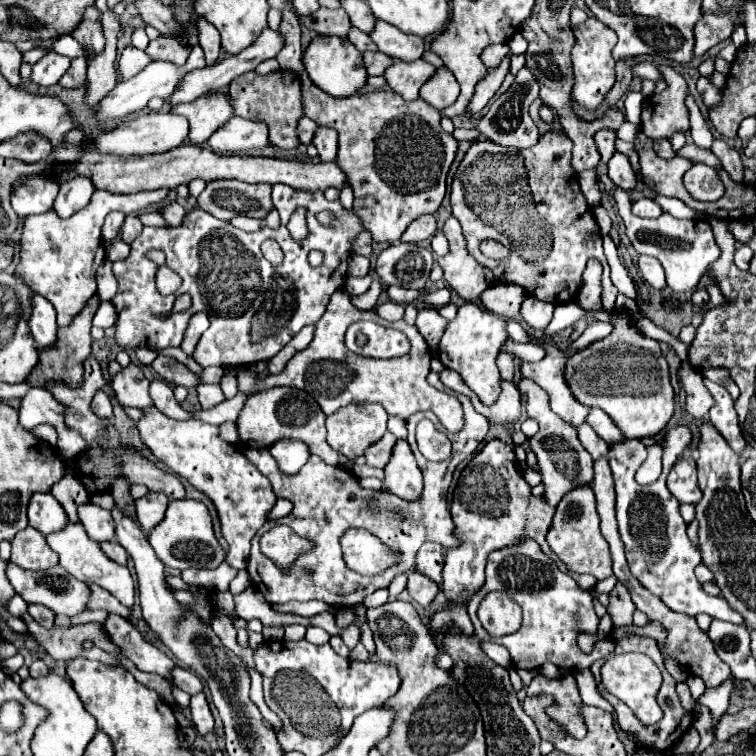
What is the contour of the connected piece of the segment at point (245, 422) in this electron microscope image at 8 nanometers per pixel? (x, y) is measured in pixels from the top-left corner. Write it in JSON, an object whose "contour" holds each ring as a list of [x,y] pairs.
{"contour":[[[280,386],[280,388],[268,388],[258,394],[252,394],[248,398],[242,414],[238,416],[236,424],[238,424],[238,436],[248,448],[268,448],[282,438],[296,438],[296,440],[304,442],[312,454],[318,454],[326,464],[346,466],[348,464],[346,456],[332,450],[330,444],[326,442],[324,418],[326,416],[322,412],[322,408],[316,404],[316,400],[308,392],[298,390],[298,388]]]}

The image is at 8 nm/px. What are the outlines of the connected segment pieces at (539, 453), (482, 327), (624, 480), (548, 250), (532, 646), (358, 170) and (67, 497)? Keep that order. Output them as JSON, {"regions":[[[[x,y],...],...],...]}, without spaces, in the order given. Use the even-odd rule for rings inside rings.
{"regions":[[[[522,378],[518,382],[520,394],[526,398],[526,414],[534,420],[538,420],[540,430],[536,436],[532,436],[530,450],[536,454],[538,460],[538,472],[542,474],[542,486],[544,486],[544,500],[550,506],[556,506],[560,502],[560,496],[564,492],[576,488],[576,484],[590,484],[592,482],[592,456],[586,452],[586,448],[580,444],[576,430],[572,424],[566,424],[548,408],[548,394],[532,380]]],[[[464,302],[458,308],[458,316],[448,324],[448,328],[440,340],[438,358],[442,360],[442,364],[446,368],[456,370],[484,406],[492,406],[500,396],[502,378],[500,378],[498,366],[496,366],[496,356],[506,338],[508,336],[504,332],[502,316],[496,316],[496,314],[484,310],[476,302]]],[[[676,426],[666,432],[664,456],[662,456],[664,468],[662,468],[660,478],[650,486],[640,486],[634,478],[636,470],[640,468],[640,464],[646,460],[646,454],[648,454],[642,440],[624,438],[622,442],[608,446],[610,468],[614,474],[616,518],[622,542],[626,546],[626,560],[628,560],[632,574],[644,584],[644,588],[660,596],[668,604],[668,608],[688,614],[688,616],[706,612],[712,618],[718,618],[724,622],[743,624],[742,616],[734,608],[730,608],[730,604],[724,598],[708,596],[702,592],[700,582],[694,576],[694,568],[702,560],[700,550],[694,548],[690,542],[686,542],[686,522],[680,516],[680,508],[678,510],[680,502],[672,496],[672,492],[666,486],[668,472],[672,470],[676,458],[684,452],[688,442],[690,442],[690,432],[686,426]],[[670,498],[672,498],[672,504],[667,504]],[[680,546],[682,546],[682,552],[680,552]]],[[[562,128],[542,134],[538,144],[524,150],[524,156],[518,150],[480,136],[464,154],[450,190],[452,214],[462,224],[468,252],[490,268],[496,280],[524,286],[530,296],[554,304],[576,298],[582,288],[584,266],[590,258],[598,258],[606,266],[598,222],[584,200],[570,164],[572,146],[572,140]],[[508,224],[514,226],[514,232],[522,232],[524,258],[514,248],[506,260],[486,258],[480,252],[480,244],[484,240],[504,244],[504,236],[494,226],[506,226],[506,232],[512,232]]],[[[526,540],[518,546],[508,546],[502,550],[494,550],[488,556],[486,564],[486,582],[482,590],[474,592],[472,598],[468,600],[468,614],[474,624],[474,634],[482,642],[492,641],[494,638],[482,628],[476,610],[480,600],[492,592],[492,590],[502,590],[510,592],[510,598],[522,608],[522,626],[514,635],[504,636],[507,638],[497,638],[497,640],[510,650],[512,664],[516,668],[526,668],[526,670],[538,670],[544,662],[552,662],[558,668],[578,672],[588,668],[594,660],[600,660],[604,654],[610,654],[614,650],[614,640],[608,636],[598,638],[592,652],[586,654],[580,650],[576,638],[580,632],[588,632],[592,636],[598,634],[598,622],[600,618],[594,612],[592,598],[588,590],[582,590],[568,574],[560,572],[554,560],[542,552],[542,548],[534,540]]],[[[306,72],[302,80],[302,104],[304,116],[316,124],[332,126],[338,132],[338,156],[336,164],[344,170],[348,182],[354,188],[354,208],[364,220],[364,228],[376,242],[398,242],[408,224],[424,214],[434,214],[446,192],[446,174],[454,160],[458,142],[452,134],[440,128],[440,114],[422,98],[404,100],[392,90],[374,90],[368,94],[354,94],[348,98],[334,98],[312,84]]],[[[64,472],[62,480],[52,486],[50,494],[60,502],[70,522],[78,522],[78,506],[90,502],[88,492],[84,492],[84,486],[80,484],[80,480],[68,472]]]]}

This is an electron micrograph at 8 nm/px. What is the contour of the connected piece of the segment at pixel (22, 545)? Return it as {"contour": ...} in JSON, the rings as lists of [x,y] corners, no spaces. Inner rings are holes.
{"contour":[[[32,526],[20,530],[12,540],[12,556],[10,562],[18,564],[24,570],[48,570],[58,564],[56,554],[46,544],[44,536],[36,532]]]}

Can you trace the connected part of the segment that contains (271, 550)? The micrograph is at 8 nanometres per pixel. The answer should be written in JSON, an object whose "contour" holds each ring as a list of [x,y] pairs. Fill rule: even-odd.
{"contour":[[[276,524],[272,530],[268,530],[260,540],[262,552],[268,554],[274,562],[280,566],[288,566],[294,562],[294,558],[310,548],[310,542],[304,538],[298,538],[288,526]]]}

